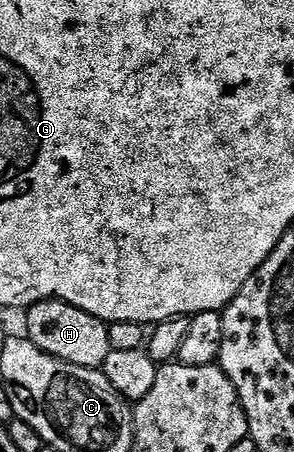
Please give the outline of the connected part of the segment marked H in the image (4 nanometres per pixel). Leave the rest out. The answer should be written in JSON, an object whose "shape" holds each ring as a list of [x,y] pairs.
{"shape":[[[47,299],[41,303],[35,303],[33,307],[27,308],[26,315],[28,315],[27,338],[31,339],[34,345],[38,345],[38,349],[70,365],[103,368],[106,357],[112,351],[112,346],[108,336],[108,324],[98,317],[61,299]]]}

